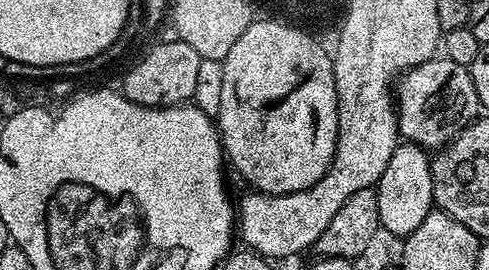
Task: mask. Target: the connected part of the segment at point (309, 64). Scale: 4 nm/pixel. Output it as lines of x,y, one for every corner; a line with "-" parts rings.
251,20
249,27
236,39
232,51
220,63
222,82
218,85
218,117
216,113
216,128
222,139
222,152
225,160
247,181
251,190
272,195
288,195
296,191
304,191
312,187
328,171
334,162
334,152
338,142
338,100
336,99
336,79
334,78
334,58
314,37
309,37
302,29
294,25
285,25
282,21

